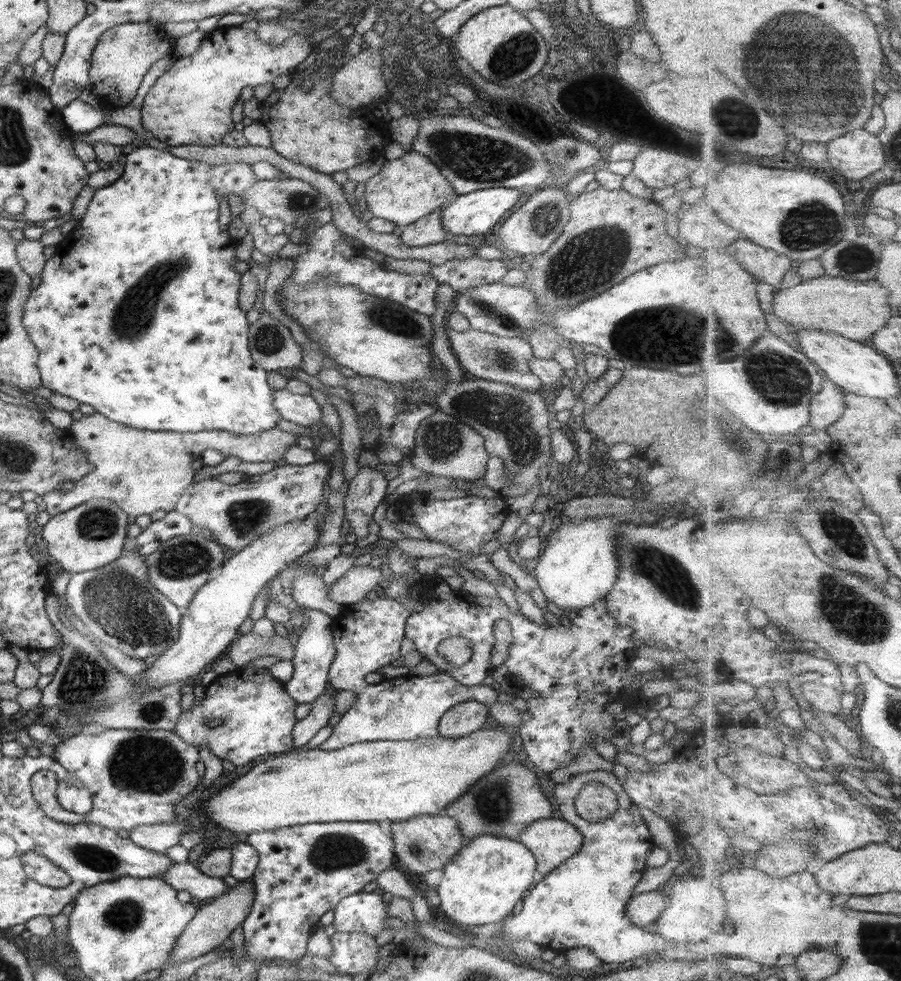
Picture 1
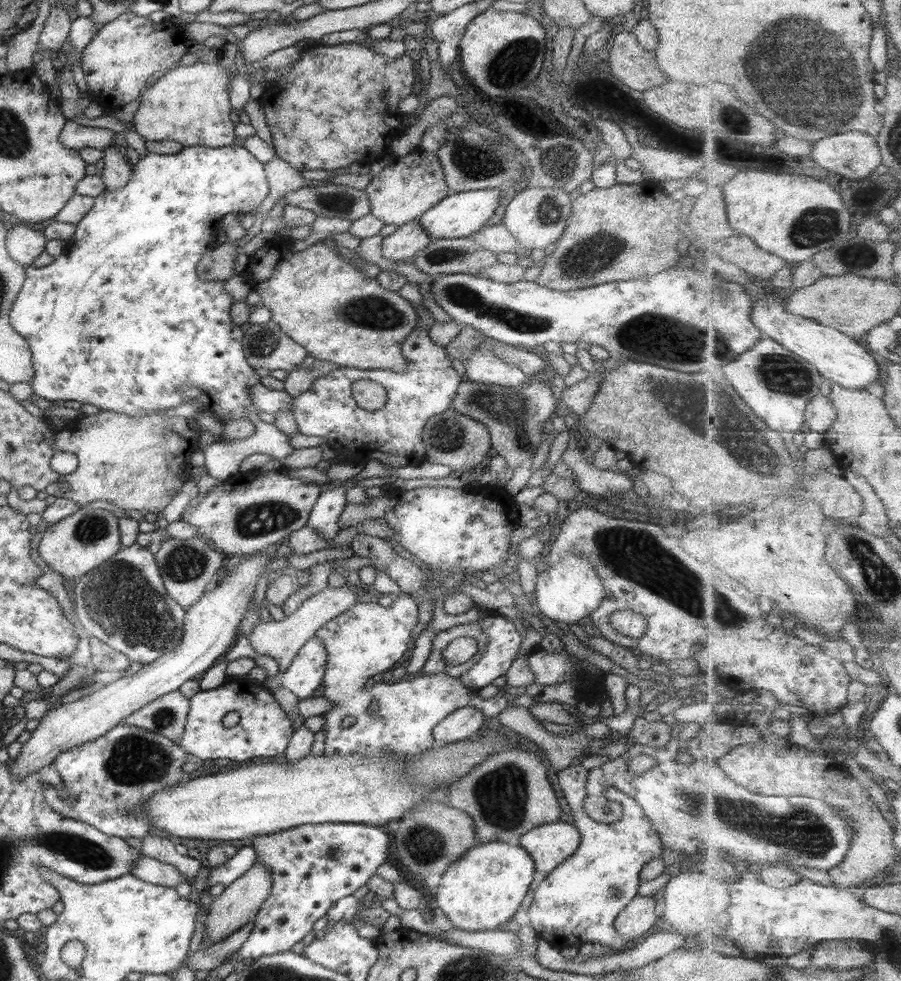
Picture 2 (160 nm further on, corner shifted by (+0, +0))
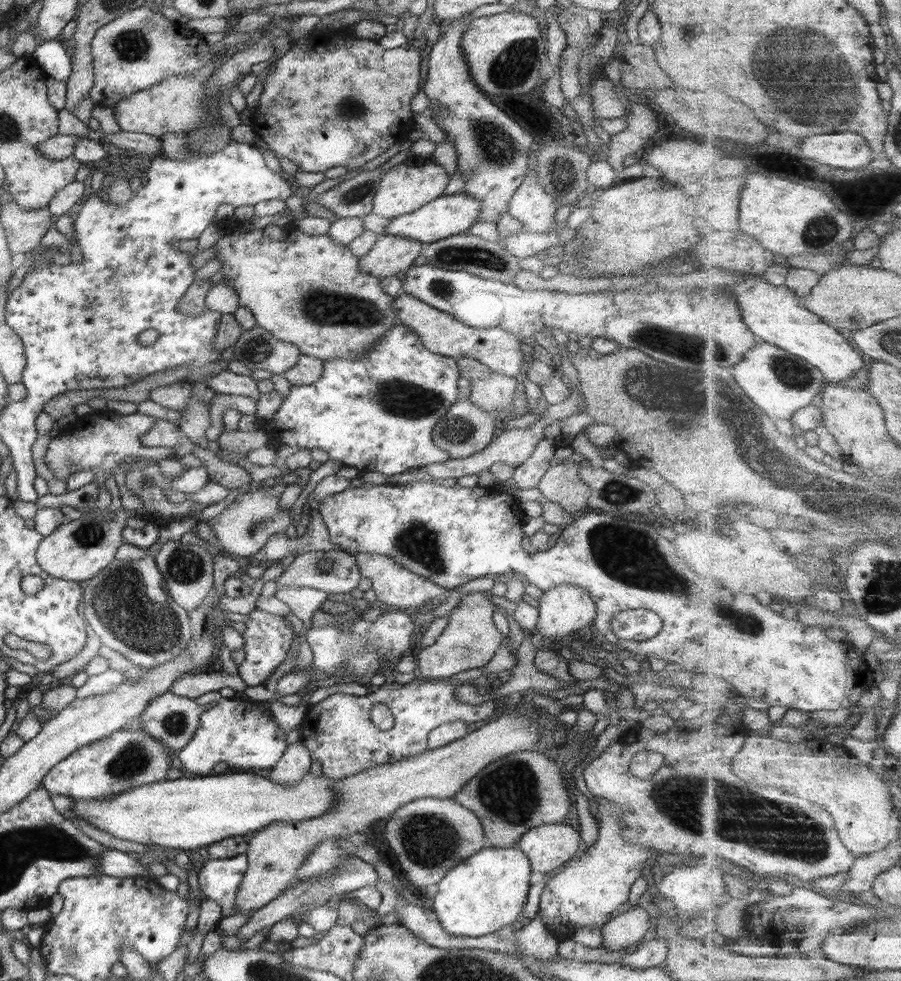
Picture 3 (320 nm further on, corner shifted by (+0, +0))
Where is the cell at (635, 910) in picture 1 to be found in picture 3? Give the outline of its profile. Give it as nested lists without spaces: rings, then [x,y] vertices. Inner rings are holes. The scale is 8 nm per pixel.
[[[630,907],[627,911],[609,920],[600,928],[601,947],[609,952],[629,948],[641,942],[651,922],[645,907]]]

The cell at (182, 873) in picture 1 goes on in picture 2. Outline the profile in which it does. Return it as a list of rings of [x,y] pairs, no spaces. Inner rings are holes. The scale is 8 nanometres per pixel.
[[[139,855],[132,862],[128,872],[135,876],[135,878],[147,882],[147,884],[174,888],[179,881],[190,883],[189,878],[183,878],[174,866],[143,855]]]

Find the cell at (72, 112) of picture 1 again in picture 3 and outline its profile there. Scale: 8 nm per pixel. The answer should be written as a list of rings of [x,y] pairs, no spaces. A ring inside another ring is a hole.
[[[61,39],[39,41],[31,56],[49,79],[63,82],[67,80],[67,75],[71,72],[71,60]]]

